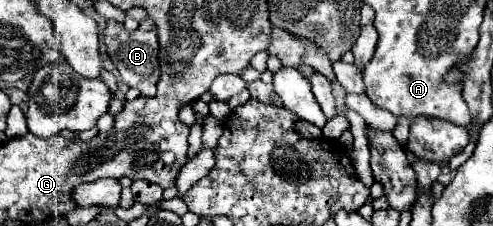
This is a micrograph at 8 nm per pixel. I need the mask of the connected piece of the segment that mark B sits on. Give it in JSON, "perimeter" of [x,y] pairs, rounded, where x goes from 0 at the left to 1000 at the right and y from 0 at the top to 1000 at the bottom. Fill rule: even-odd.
{"perimeter":[[[219,93],[215,128],[211,128],[211,173],[215,173],[215,208],[219,208],[219,243],[231,270],[231,288],[239,296],[247,358],[260,385],[272,385],[284,403],[284,420],[308,429],[316,412],[316,367],[325,341],[325,296],[320,296],[320,173],[312,137],[260,137],[247,102],[239,93]],[[219,146],[227,164],[219,164]]]}

